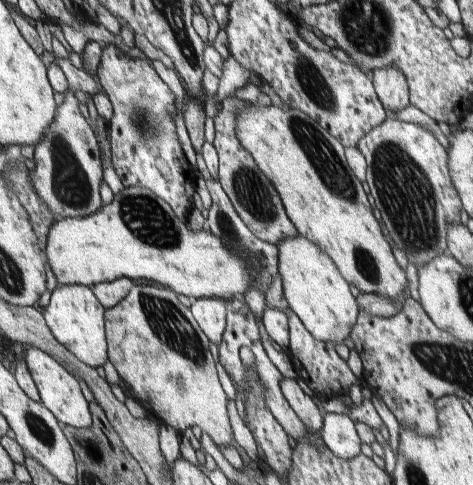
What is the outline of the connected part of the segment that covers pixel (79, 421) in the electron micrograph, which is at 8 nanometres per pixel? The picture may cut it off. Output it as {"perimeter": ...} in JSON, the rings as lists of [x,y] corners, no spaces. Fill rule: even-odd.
{"perimeter":[[[27,346],[22,348],[20,356],[26,363],[29,373],[36,383],[41,402],[46,405],[46,408],[51,409],[64,426],[90,428],[93,423],[91,410],[88,410],[87,398],[84,398],[80,380],[69,369],[64,368],[55,357],[42,352],[36,347]]]}

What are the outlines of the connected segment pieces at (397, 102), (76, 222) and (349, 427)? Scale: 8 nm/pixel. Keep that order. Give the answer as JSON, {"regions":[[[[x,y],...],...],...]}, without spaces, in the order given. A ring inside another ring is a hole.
{"regions":[[[[396,67],[387,69],[377,69],[373,71],[374,85],[376,92],[379,93],[380,100],[384,103],[384,108],[388,112],[398,112],[404,110],[408,102],[408,85],[407,77]]],[[[141,186],[125,188],[114,200],[98,212],[85,217],[66,217],[58,219],[51,226],[47,236],[48,264],[59,285],[107,283],[126,277],[132,280],[150,280],[158,282],[186,298],[225,298],[234,299],[236,294],[245,294],[251,287],[249,267],[227,248],[227,245],[206,228],[193,231],[180,220],[174,209],[151,190]]],[[[327,413],[323,418],[323,428],[319,432],[325,446],[341,459],[353,459],[361,453],[355,421],[348,415]]]]}

